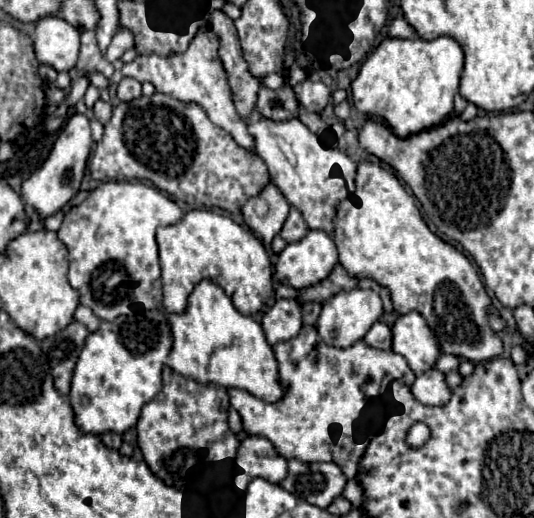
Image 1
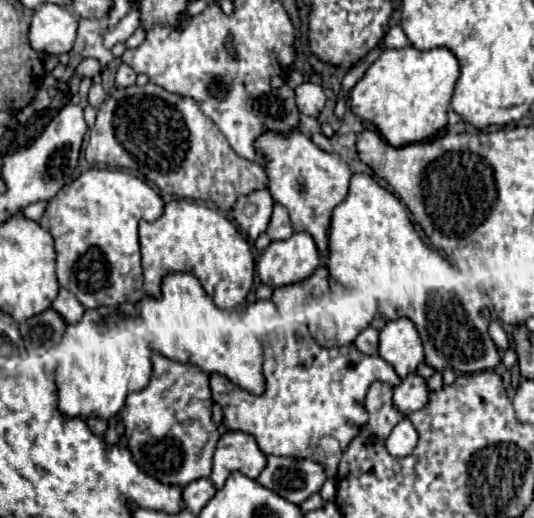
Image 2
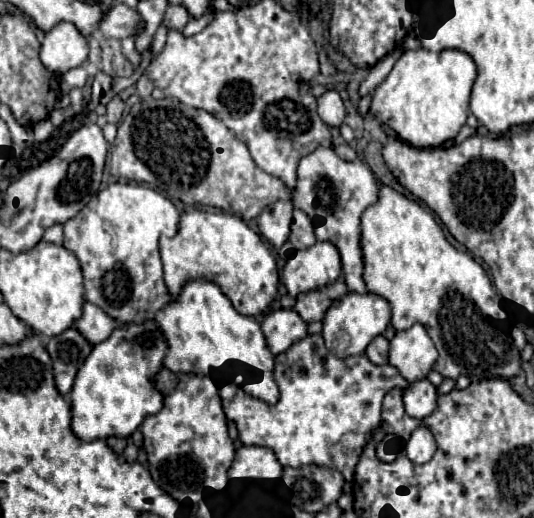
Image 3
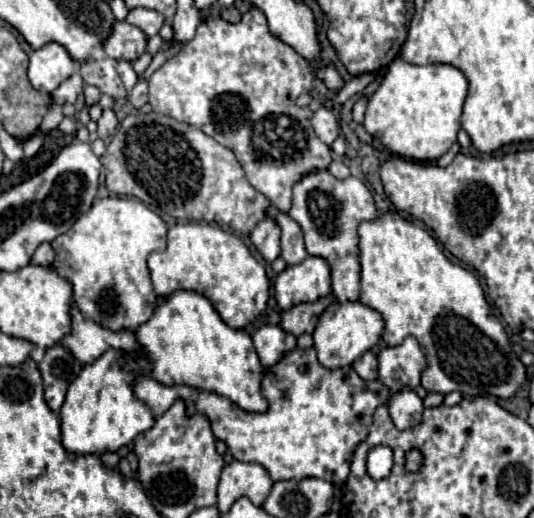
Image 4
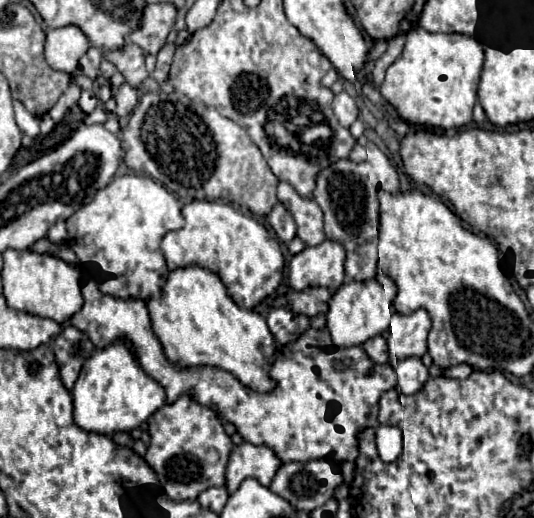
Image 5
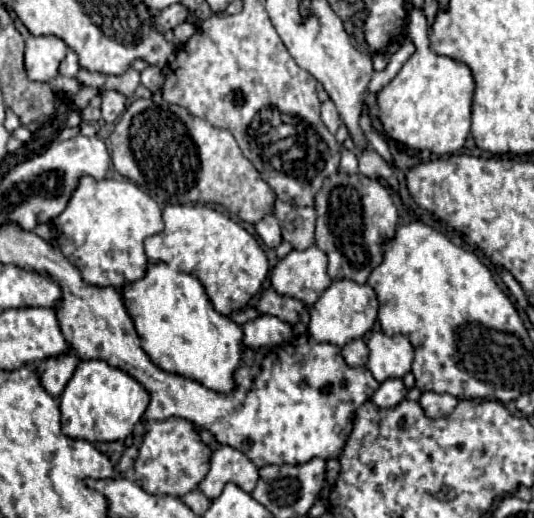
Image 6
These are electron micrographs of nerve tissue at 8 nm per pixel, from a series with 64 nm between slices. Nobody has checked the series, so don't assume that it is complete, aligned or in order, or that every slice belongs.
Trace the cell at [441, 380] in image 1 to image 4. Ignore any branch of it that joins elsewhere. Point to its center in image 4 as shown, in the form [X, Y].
[407, 408]

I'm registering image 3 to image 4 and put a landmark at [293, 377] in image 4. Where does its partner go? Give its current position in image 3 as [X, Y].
[299, 363]

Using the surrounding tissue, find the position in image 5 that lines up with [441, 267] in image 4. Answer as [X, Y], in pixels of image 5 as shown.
[456, 235]

